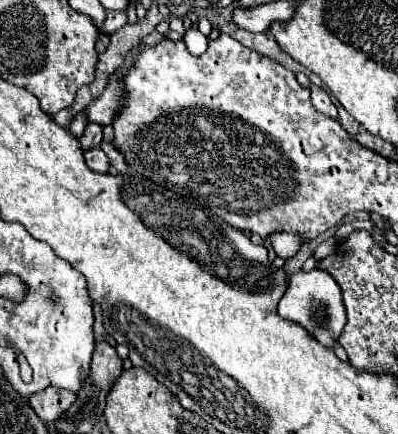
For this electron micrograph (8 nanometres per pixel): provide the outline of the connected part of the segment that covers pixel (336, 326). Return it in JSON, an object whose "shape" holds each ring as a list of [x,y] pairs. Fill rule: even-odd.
{"shape":[[[312,269],[310,273],[298,271],[290,277],[288,289],[278,303],[278,315],[282,319],[288,319],[292,323],[302,325],[310,333],[310,337],[314,337],[322,345],[328,345],[328,349],[332,349],[332,351],[338,345],[340,335],[346,327],[346,309],[342,303],[340,287],[332,279],[330,273],[320,271],[320,269]]]}

